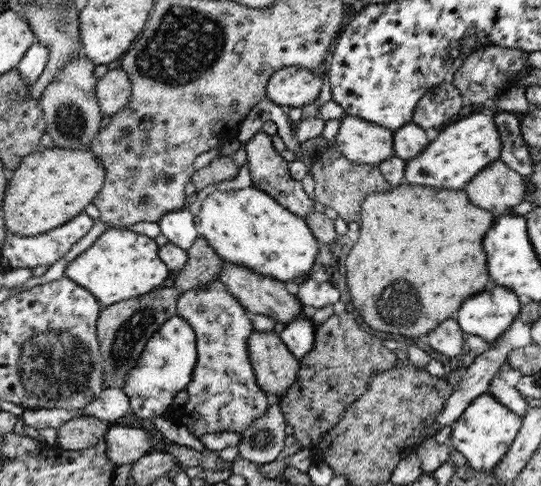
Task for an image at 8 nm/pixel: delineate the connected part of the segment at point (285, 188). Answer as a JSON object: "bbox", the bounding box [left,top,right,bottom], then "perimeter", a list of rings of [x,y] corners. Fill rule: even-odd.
{"bbox":[243,130,314,220],"perimeter":[[[260,130],[245,142],[243,147],[247,152],[247,162],[254,186],[258,190],[270,194],[282,206],[287,207],[289,211],[300,215],[300,218],[306,220],[306,215],[314,210],[314,201],[302,189],[301,181],[291,177],[289,173],[289,161],[285,159],[284,154],[279,155],[276,152],[272,145],[272,137]]]}

